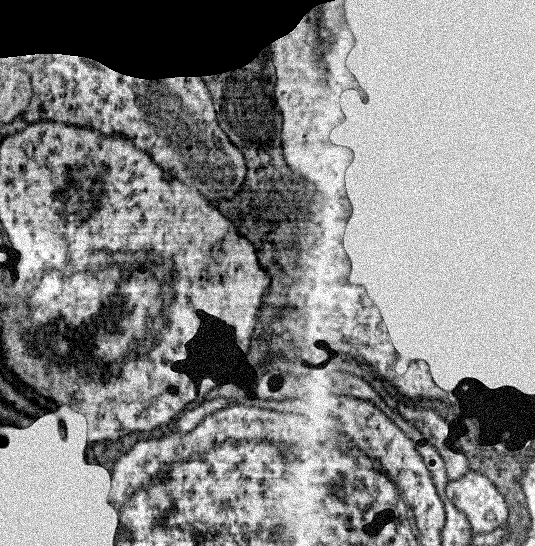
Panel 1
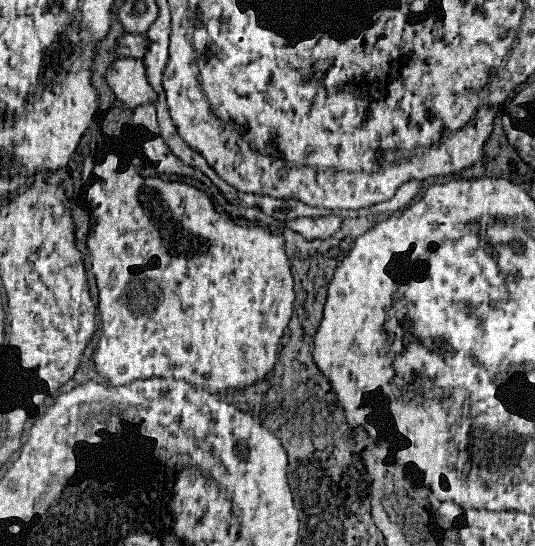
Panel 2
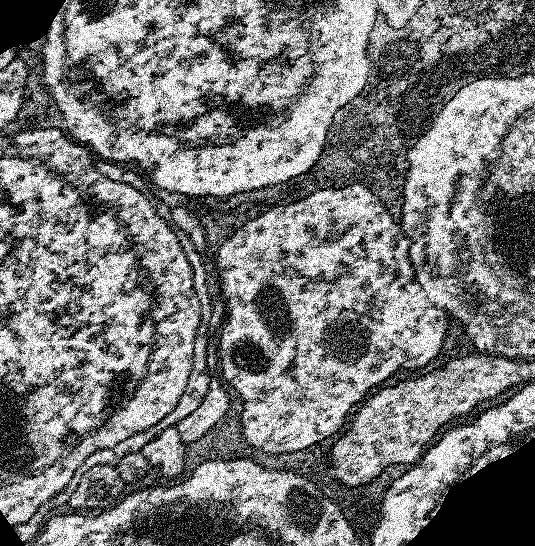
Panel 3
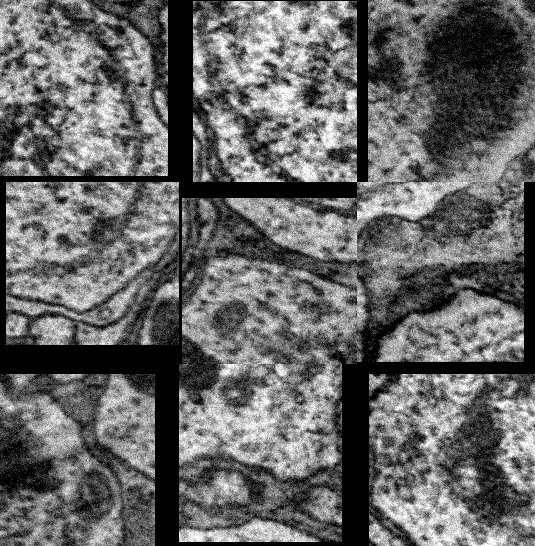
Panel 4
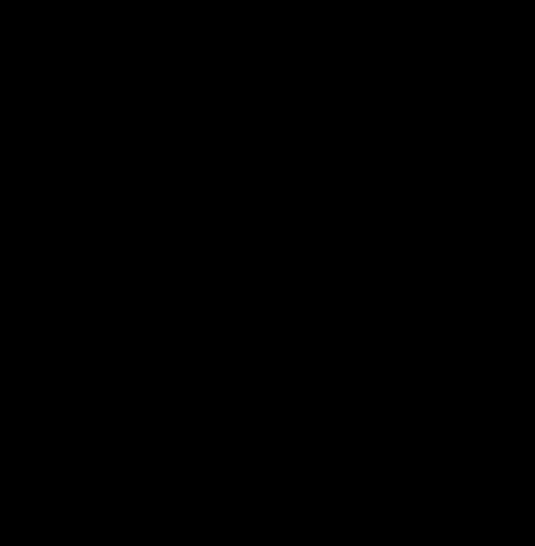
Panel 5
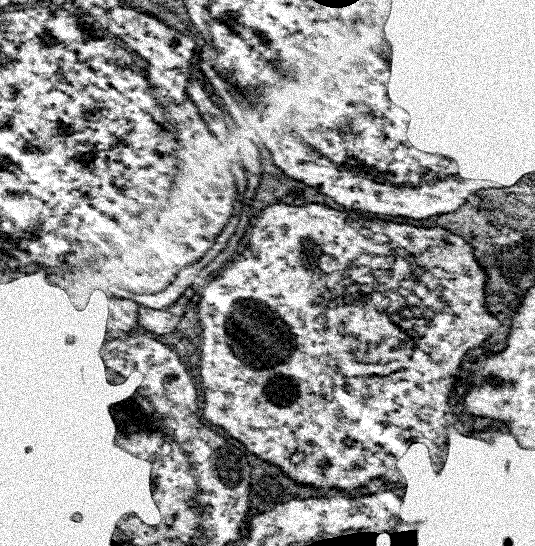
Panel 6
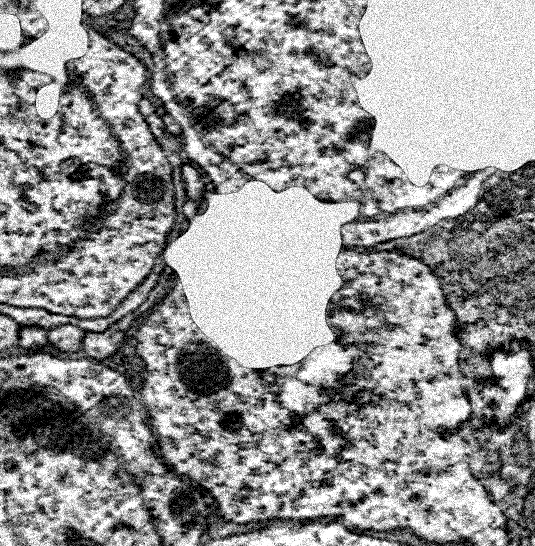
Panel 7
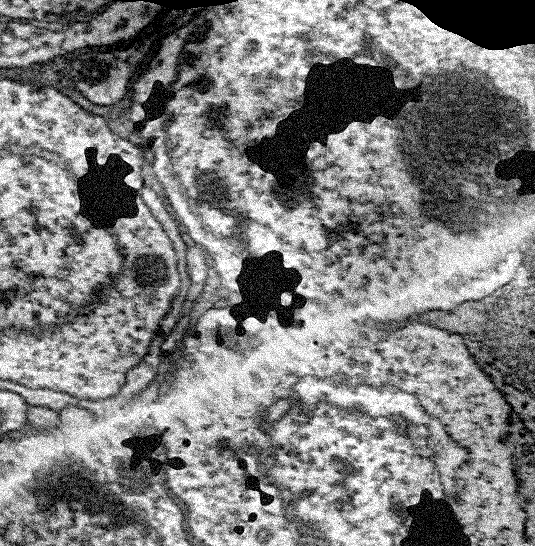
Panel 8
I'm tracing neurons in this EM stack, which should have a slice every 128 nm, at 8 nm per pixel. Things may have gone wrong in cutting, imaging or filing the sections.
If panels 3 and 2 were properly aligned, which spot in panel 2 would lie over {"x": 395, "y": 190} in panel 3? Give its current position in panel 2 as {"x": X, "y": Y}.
{"x": 242, "y": 415}

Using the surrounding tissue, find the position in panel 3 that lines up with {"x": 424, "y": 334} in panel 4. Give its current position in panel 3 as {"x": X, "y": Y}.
{"x": 447, "y": 176}

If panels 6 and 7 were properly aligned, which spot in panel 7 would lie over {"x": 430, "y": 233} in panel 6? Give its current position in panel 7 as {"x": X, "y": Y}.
{"x": 377, "y": 259}

